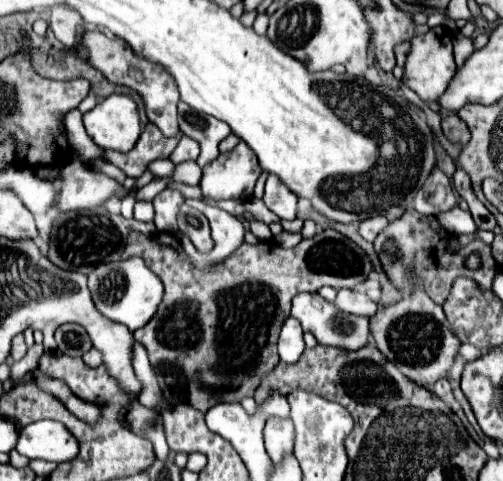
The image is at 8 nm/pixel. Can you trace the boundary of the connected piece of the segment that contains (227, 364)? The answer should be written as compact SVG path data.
M336 230L318 232L314 238L302 240L296 248L284 250L274 242L242 244L236 252L224 258L220 264L200 270L192 264L188 254L180 244L178 234L152 234L132 232L126 240L122 260L142 256L146 266L162 280L164 298L154 312L152 320L134 332L134 338L146 348L152 366L160 362L170 362L184 372L184 382L188 386L186 400L206 412L216 402L240 402L244 396L252 396L260 376L266 376L278 364L278 334L284 320L290 316L292 298L298 292L318 292L322 286L332 288L354 288L364 282L372 272L372 264L362 248Z

